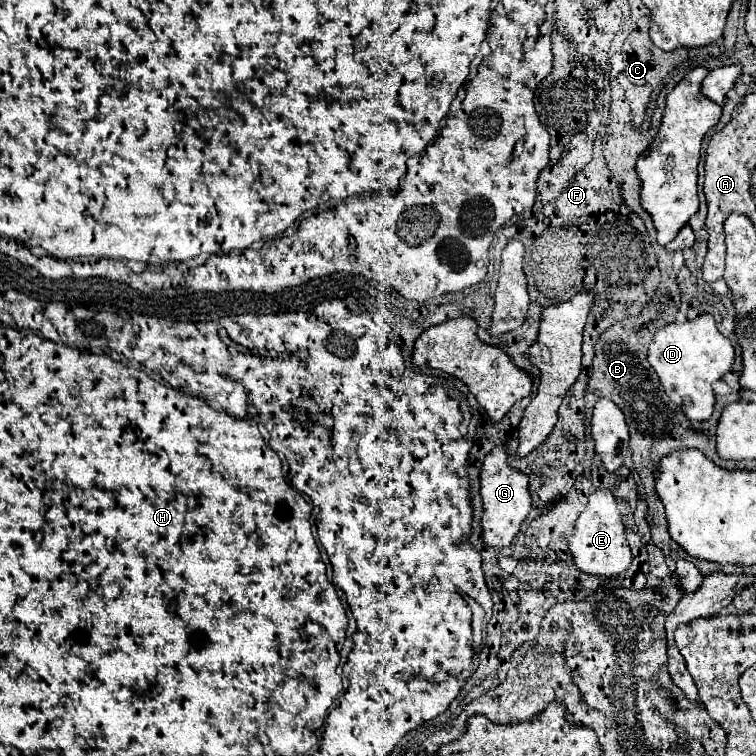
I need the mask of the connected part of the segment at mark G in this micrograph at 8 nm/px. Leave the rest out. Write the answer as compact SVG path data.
M505 444L493 448L481 468L481 498L483 498L483 518L481 518L481 526L483 526L483 536L481 540L487 546L495 546L495 548L503 548L509 546L511 540L517 536L521 522L527 518L529 510L531 510L531 494L529 494L529 476L523 474L521 470L515 470L509 466L507 462L507 448Z

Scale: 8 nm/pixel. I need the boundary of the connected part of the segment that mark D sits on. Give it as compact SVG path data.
M701 314L683 324L669 324L661 328L649 344L649 364L659 374L667 396L683 408L685 416L693 422L709 420L713 414L715 392L713 382L721 380L735 362L735 348L715 324L713 314Z

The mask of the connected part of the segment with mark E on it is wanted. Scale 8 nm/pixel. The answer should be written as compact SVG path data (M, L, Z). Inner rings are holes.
M605 488L597 490L589 496L587 508L575 522L575 532L569 538L569 550L573 554L573 562L581 572L599 574L599 576L617 576L619 572L631 566L631 548L627 544L625 526L621 522L619 504L615 496Z

